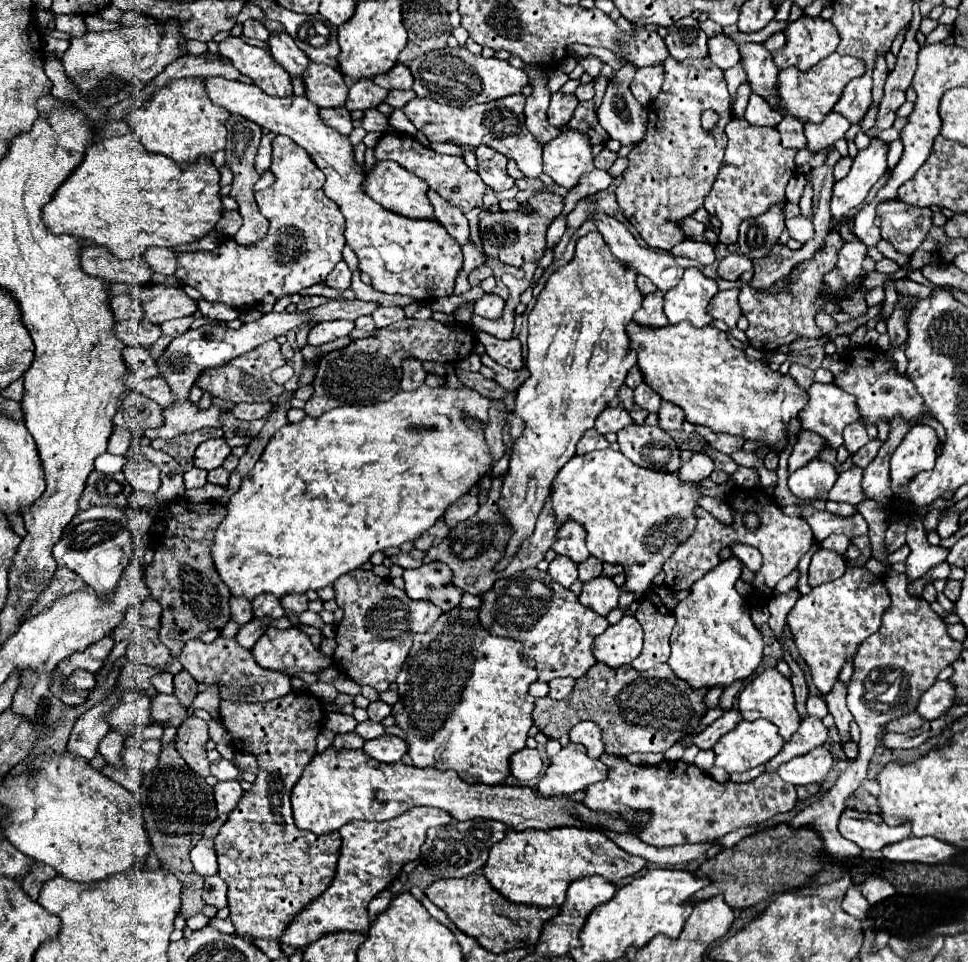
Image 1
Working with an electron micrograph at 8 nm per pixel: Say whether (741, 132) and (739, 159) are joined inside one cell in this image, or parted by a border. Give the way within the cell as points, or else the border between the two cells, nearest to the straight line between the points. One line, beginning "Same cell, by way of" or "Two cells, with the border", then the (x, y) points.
Same cell, by way of (734, 146)

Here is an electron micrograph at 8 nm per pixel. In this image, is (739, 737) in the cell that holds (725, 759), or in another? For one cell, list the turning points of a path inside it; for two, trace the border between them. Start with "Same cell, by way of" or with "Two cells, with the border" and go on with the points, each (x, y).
Same cell, by way of (731, 747)

